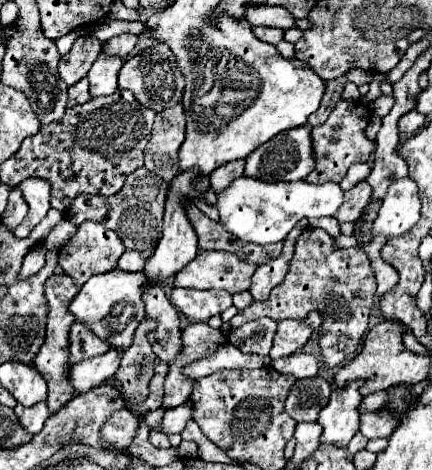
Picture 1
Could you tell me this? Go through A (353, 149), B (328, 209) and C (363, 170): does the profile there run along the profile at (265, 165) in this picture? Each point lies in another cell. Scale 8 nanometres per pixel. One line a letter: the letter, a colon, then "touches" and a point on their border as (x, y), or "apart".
A: touches (314, 154)
B: touches (272, 181)
C: apart

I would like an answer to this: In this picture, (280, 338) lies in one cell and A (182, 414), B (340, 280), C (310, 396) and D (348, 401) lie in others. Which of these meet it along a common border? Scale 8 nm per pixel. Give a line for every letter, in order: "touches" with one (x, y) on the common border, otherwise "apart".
A: apart
B: touches (291, 318)
C: apart
D: apart

